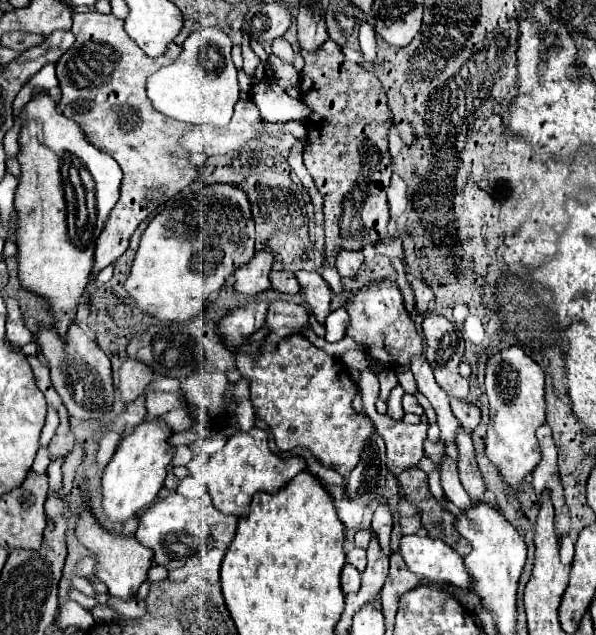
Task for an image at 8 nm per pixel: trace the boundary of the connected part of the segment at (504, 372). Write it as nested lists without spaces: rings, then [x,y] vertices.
[[[509,347],[487,361],[485,393],[489,397],[491,421],[485,435],[485,455],[499,469],[509,489],[519,489],[541,459],[535,431],[545,423],[545,375],[543,369],[519,347]]]

